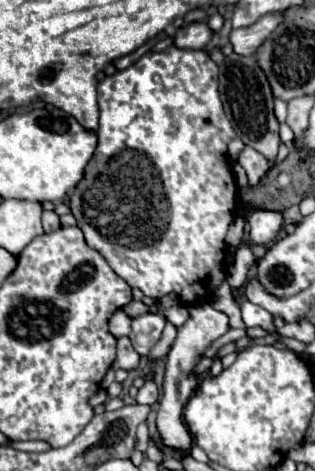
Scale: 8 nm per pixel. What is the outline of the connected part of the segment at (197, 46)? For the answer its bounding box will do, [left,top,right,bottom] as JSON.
[175,22,215,50]

